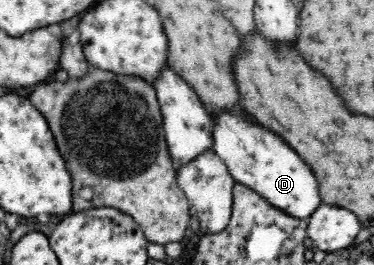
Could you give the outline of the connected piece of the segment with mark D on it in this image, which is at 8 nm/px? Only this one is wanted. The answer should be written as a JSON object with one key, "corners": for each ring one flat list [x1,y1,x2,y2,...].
{"corners":[[223,112,214,119,213,126,213,151,223,159,227,165,231,177,241,184,259,194,271,206,279,209,285,215,295,218,296,220,308,220,321,206,319,192,317,192,317,180,311,172,311,168,305,164,304,160,294,151,289,148,280,136,273,132,269,132,266,128,253,126,251,121,244,120,242,116,233,112]]}

